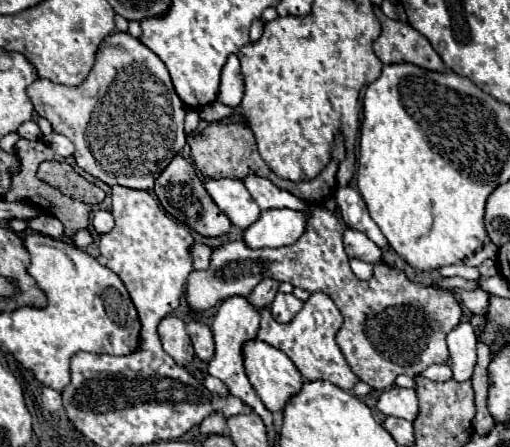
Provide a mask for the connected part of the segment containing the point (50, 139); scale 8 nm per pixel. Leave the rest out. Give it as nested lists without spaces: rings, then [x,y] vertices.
[[[50,133],[50,135],[46,135],[46,137],[44,137],[44,143],[48,143],[48,145],[50,145],[58,155],[62,155],[62,157],[70,157],[70,155],[74,153],[72,141],[66,139],[66,137],[60,135],[60,133]]]

